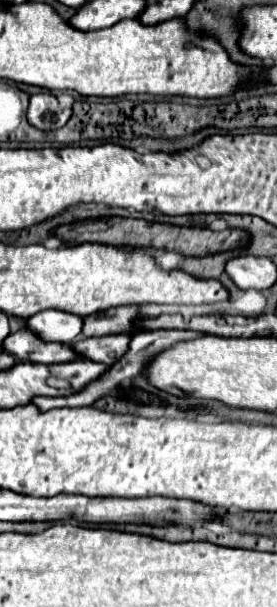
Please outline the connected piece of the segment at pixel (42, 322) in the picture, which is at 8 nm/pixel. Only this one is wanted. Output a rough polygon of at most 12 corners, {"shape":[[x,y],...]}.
{"shape":[[39,311],[27,327],[45,341],[73,343],[83,317],[67,311]]}

